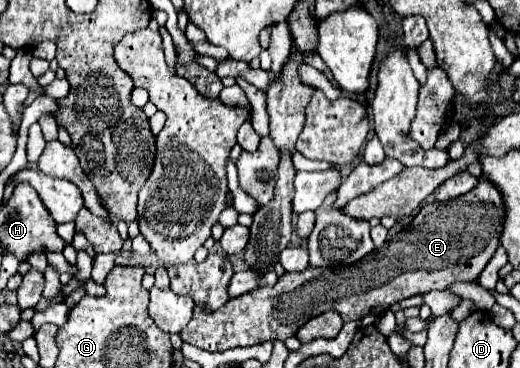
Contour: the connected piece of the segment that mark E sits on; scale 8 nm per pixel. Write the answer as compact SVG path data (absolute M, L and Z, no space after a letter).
M485 177L479 179L477 187L471 189L465 195L459 195L455 199L443 201L443 203L429 203L421 207L419 217L415 217L409 227L405 227L401 233L397 233L391 241L387 241L383 247L373 249L367 257L353 263L345 269L311 269L307 267L301 273L285 273L279 277L275 287L257 287L241 297L229 299L221 309L215 313L203 313L201 307L195 307L191 323L181 331L181 339L189 345L195 345L205 351L227 351L233 347L249 347L263 341L275 341L275 339L287 339L297 333L297 329L309 321L311 317L317 317L329 309L335 309L341 313L343 321L359 321L365 315L381 315L381 311L387 311L393 303L403 301L407 297L429 293L431 289L445 289L447 285L455 281L477 281L483 267L493 257L495 249L499 247L499 233L503 231L503 193L499 193L497 185L491 185Z

